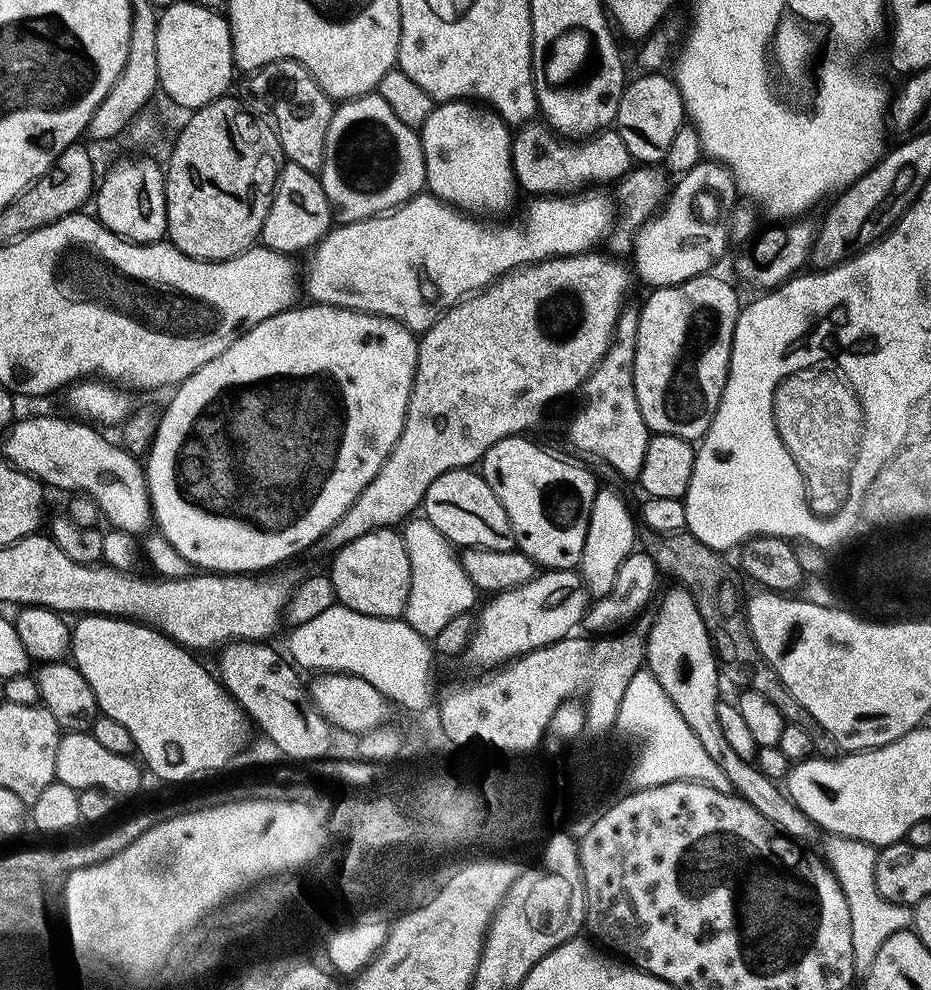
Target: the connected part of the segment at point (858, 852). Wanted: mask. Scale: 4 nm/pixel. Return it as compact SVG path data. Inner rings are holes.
M829 835L825 840L827 840L824 844L825 853L823 852L825 861L835 874L843 896L847 900L851 924L851 945L854 949L853 969L863 974L868 971L870 962L874 960L882 942L891 933L907 931L913 925L915 911L909 905L890 903L878 894L874 883L877 849L871 844L833 835Z

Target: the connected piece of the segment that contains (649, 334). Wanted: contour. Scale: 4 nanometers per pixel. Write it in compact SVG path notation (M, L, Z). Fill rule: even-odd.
M705 274L690 278L678 285L668 285L665 288L657 288L649 291L648 301L640 308L640 321L638 322L638 338L636 339L636 353L634 354L634 390L638 394L638 406L642 410L642 418L648 423L653 433L662 436L677 436L689 442L699 441L706 434L710 422L720 405L720 399L724 393L724 387L728 381L728 367L732 361L732 339L736 323L740 317L742 300L736 297L736 292L715 274Z

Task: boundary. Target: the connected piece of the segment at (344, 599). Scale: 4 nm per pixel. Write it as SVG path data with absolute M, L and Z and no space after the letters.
M392 528L354 538L354 542L335 549L330 577L336 599L341 605L358 614L381 616L387 620L403 613L410 588L410 560L406 554L404 537Z

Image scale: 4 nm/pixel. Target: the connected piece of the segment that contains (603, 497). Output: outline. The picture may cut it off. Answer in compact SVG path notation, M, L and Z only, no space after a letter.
M604 486L597 491L594 506L590 510L590 526L586 530L586 542L582 550L582 558L578 565L578 571L584 578L585 588L596 598L607 595L614 585L619 567L637 547L637 519L633 512L631 514L628 510L627 502L616 491L617 489L612 486Z

